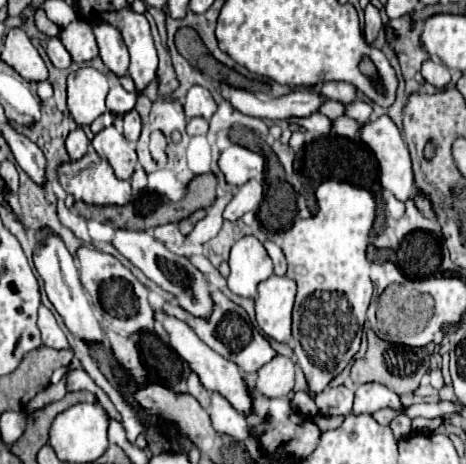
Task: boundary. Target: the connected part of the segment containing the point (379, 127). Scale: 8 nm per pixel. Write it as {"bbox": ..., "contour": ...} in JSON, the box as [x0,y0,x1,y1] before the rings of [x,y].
{"bbox":[362,116,436,220],"contour":[[[380,116],[378,120],[370,120],[362,126],[362,140],[372,148],[372,152],[378,158],[380,164],[380,184],[384,190],[390,190],[398,200],[408,202],[414,200],[418,212],[422,212],[422,216],[436,220],[436,214],[432,210],[432,202],[428,196],[422,196],[420,190],[414,184],[414,172],[412,172],[412,160],[410,160],[410,152],[408,146],[402,140],[402,134],[398,130],[398,126],[388,118],[388,116]]]}

